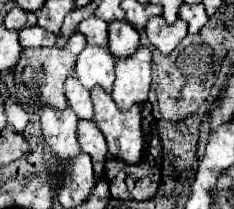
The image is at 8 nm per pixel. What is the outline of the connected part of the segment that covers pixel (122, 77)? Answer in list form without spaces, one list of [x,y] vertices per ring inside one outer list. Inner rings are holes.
[[[144,46],[136,48],[132,56],[116,60],[116,80],[112,98],[120,110],[128,110],[132,104],[146,102],[150,90],[150,64],[152,52]]]

